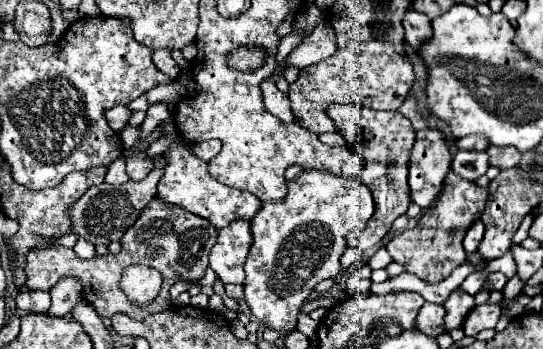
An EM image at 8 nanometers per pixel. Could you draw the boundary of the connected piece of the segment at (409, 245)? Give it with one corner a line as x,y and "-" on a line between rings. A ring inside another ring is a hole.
449,173
445,179
445,189
435,207
427,209
413,229
407,229
395,235
387,243
387,251
393,261
403,263
409,273
415,273
419,279
427,283
439,283
449,277
449,273
465,261
463,251
463,235
471,221
479,219
487,201
487,189
477,187
473,181
461,179
455,173

